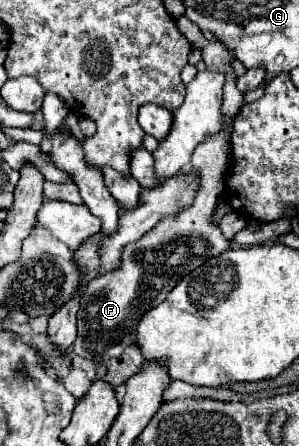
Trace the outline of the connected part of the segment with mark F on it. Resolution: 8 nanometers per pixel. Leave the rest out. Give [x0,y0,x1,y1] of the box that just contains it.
[73,40,243,362]

